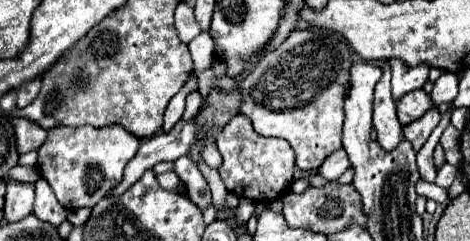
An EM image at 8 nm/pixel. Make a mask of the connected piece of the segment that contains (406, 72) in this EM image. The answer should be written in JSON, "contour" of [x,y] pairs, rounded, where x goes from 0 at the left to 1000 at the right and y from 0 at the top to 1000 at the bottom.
{"contour":[[[832,245],[828,253],[832,295],[836,295],[836,328],[832,328],[832,369],[836,369],[836,411],[845,419],[853,394],[862,394],[866,378],[879,369],[896,369],[900,344],[913,320],[913,270],[887,270],[887,278],[866,278],[853,245]]]}

